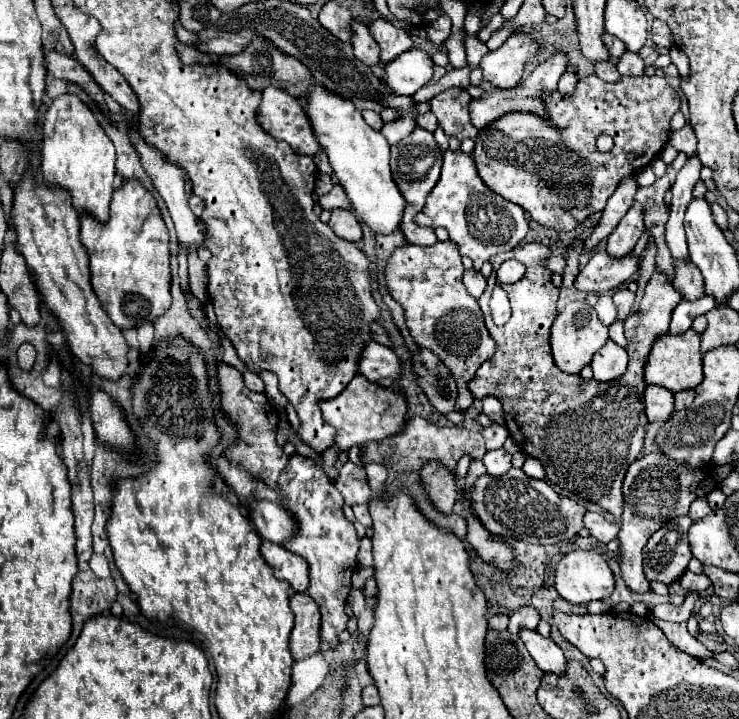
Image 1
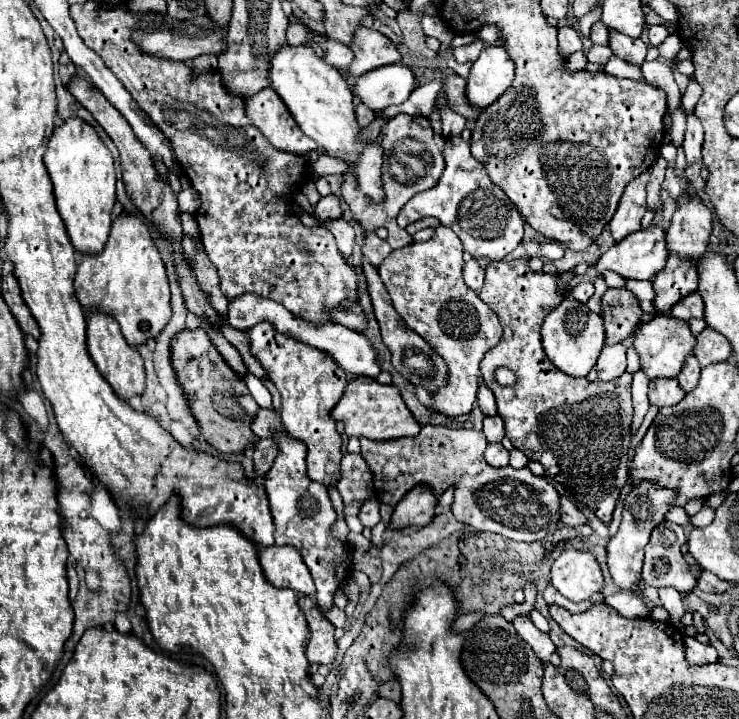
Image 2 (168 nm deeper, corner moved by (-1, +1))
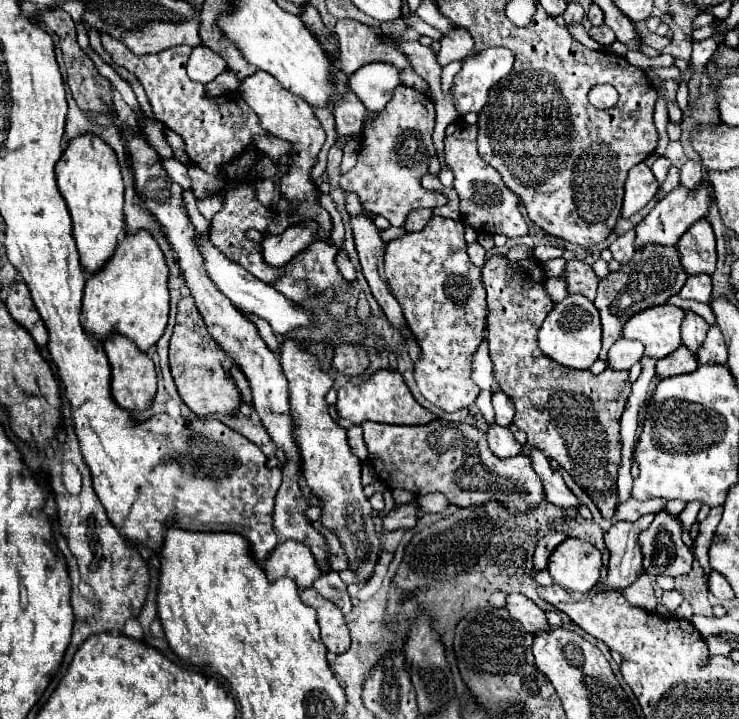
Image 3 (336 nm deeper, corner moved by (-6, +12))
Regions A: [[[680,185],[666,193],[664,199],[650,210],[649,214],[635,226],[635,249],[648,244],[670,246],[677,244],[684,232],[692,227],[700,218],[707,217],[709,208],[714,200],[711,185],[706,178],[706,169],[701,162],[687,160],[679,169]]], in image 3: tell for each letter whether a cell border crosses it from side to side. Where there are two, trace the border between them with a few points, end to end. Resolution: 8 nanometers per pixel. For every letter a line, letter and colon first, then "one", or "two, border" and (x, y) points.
A: two, border (705, 178), (694, 188), (680, 185)

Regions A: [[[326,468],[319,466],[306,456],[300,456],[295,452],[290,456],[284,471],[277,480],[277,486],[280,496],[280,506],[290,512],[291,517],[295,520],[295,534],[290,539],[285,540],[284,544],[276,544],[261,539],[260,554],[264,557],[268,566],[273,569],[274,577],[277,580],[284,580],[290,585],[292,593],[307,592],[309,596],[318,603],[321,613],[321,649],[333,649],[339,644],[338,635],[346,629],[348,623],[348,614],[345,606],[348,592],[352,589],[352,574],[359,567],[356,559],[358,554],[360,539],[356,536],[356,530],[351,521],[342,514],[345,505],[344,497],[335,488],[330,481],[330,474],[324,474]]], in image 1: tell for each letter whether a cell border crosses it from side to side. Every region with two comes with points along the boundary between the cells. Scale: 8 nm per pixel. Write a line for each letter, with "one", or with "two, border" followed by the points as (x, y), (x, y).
A: two, border (284, 544), (288, 549), (297, 553), (307, 564), (307, 591)

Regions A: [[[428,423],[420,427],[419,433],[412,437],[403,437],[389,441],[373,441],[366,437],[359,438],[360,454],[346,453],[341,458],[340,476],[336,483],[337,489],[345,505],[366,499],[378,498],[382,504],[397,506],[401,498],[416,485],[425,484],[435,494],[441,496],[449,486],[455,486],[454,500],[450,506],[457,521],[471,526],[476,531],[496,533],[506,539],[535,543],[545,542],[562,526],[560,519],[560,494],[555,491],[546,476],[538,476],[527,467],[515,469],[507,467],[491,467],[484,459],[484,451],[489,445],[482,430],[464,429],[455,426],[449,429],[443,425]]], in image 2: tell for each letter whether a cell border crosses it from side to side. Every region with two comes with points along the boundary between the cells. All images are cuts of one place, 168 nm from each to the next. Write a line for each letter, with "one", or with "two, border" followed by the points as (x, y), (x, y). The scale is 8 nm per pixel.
A: two, border (360, 454), (372, 474), (375, 496)

